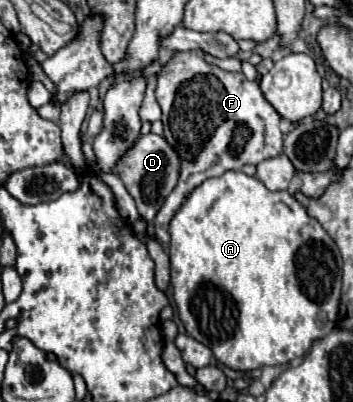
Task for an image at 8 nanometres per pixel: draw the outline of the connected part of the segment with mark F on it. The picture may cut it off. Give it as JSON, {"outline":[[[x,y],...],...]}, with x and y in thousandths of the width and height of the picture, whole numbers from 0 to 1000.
{"outline":[[[572,127],[493,132],[487,152],[465,162],[465,172],[448,182],[442,246],[448,246],[448,261],[459,266],[459,311],[465,311],[459,341],[493,366],[493,376],[510,391],[504,455],[493,475],[482,475],[482,485],[465,495],[436,545],[448,600],[459,609],[476,609],[482,545],[516,515],[538,475],[567,465],[595,440],[635,435],[640,425],[680,425],[691,410],[731,410],[737,400],[771,396],[776,386],[799,386],[799,331],[793,331],[793,286],[742,241],[737,216],[720,201],[703,201],[686,182],[652,182],[652,177],[618,172],[612,162],[589,162],[572,147]]]}

